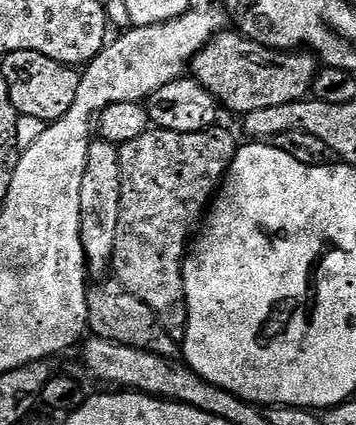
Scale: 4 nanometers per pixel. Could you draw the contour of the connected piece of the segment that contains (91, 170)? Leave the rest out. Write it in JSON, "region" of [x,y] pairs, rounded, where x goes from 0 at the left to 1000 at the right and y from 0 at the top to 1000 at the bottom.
{"region":[[[281,325],[264,327],[244,353],[244,395],[233,400],[228,478],[228,569],[247,638],[309,638],[323,588],[323,541],[334,541],[334,466],[340,464],[340,384],[331,341]]]}

